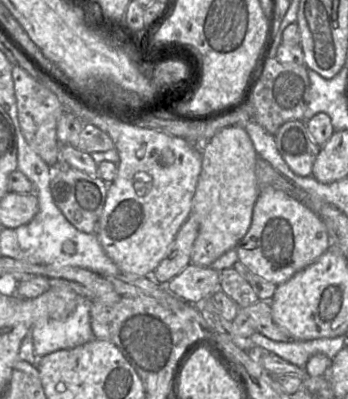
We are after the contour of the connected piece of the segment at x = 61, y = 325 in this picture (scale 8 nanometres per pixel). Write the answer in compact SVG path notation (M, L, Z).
M83 298L65 320L37 321L30 331L35 355L43 357L95 339L90 323L91 305L91 300Z

